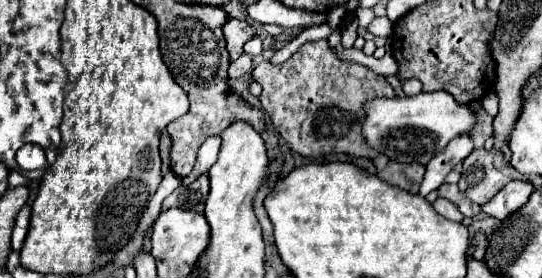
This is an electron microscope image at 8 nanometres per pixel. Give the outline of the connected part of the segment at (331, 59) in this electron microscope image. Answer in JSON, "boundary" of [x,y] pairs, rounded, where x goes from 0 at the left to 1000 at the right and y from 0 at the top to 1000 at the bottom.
{"boundary":[[[577,144],[577,151],[563,151],[559,165],[552,165],[552,180],[522,230],[500,230],[500,223],[474,230],[467,245],[467,281],[485,309],[485,338],[478,345],[485,396],[500,417],[507,460],[515,468],[515,482],[526,496],[526,511],[533,518],[533,532],[541,547],[552,547],[555,561],[566,561],[566,568],[592,568],[611,547],[670,561],[692,590],[696,633],[703,647],[710,647],[714,662],[755,683],[758,698],[773,691],[773,669],[777,669],[777,647],[784,626],[780,590],[732,590],[725,576],[714,576],[699,547],[688,547],[666,489],[666,432],[673,424],[670,367],[685,360],[685,353],[725,353],[729,345],[729,331],[725,331],[721,302],[710,288],[710,273],[699,273],[662,230],[629,223],[618,201],[618,187],[603,165],[603,144]]]}

